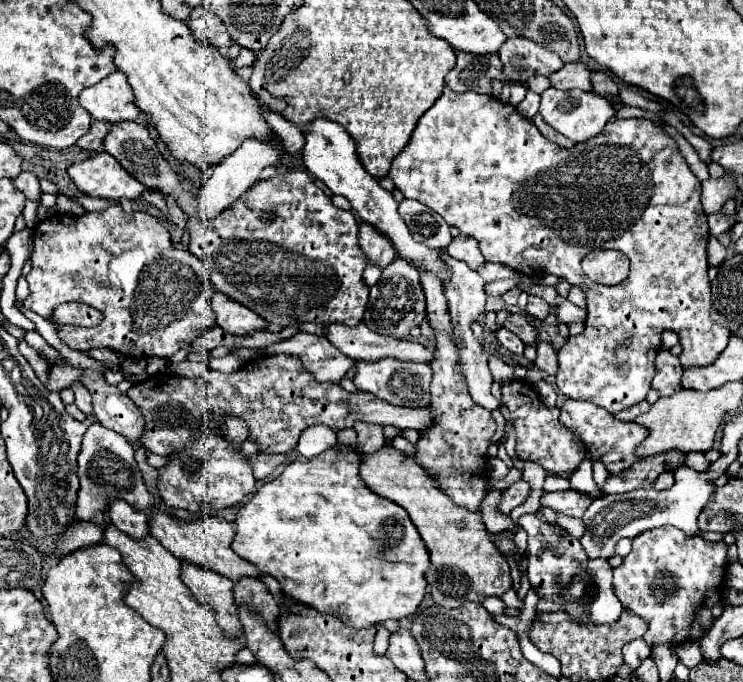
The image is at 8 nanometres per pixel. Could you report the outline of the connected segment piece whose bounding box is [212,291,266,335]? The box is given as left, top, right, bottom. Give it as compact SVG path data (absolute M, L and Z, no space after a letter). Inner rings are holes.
M214 291L212 295L212 311L216 315L216 323L232 333L232 335L246 335L254 331L262 331L264 319L254 315L248 307L242 307L238 301L230 299L228 295L222 295L220 291Z

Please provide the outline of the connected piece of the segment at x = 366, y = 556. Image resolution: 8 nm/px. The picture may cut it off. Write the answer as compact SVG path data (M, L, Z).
M328 449L312 459L298 457L286 465L276 479L264 483L256 495L238 509L232 549L262 573L272 575L284 595L294 603L330 613L350 627L372 627L416 613L426 595L428 583L424 573L430 567L430 555L406 511L374 495L362 479L358 479L358 459L360 453L354 449Z

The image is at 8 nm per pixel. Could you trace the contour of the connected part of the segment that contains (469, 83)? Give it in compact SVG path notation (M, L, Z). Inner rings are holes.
M456 51L456 67L446 75L446 85L456 91L476 91L476 93L492 93L492 81L504 79L502 63L496 53L472 55L464 51Z

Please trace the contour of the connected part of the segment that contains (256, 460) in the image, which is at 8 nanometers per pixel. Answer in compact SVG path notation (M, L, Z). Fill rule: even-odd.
M254 453L250 457L250 465L254 469L254 477L258 481L266 479L270 473L274 473L282 463L286 463L286 455L266 455L266 453Z

